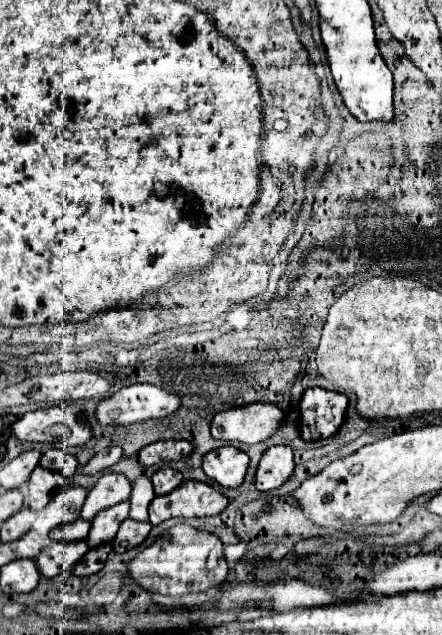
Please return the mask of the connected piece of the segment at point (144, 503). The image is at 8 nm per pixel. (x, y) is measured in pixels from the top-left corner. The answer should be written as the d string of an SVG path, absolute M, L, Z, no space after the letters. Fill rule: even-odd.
M140 476L132 482L132 496L130 496L130 518L134 520L148 520L148 506L154 498L152 480L146 476Z

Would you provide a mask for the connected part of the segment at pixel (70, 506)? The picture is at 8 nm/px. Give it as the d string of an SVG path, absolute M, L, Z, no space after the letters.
M68 486L64 490L60 490L56 494L56 498L44 508L46 518L40 524L36 524L36 528L40 532L48 532L58 524L76 520L80 516L80 508L86 500L86 494L88 494L88 490L82 486Z

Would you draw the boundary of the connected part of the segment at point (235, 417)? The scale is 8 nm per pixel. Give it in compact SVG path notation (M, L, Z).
M266 402L222 410L212 418L212 436L224 442L258 444L272 438L284 418L286 412L280 406Z

